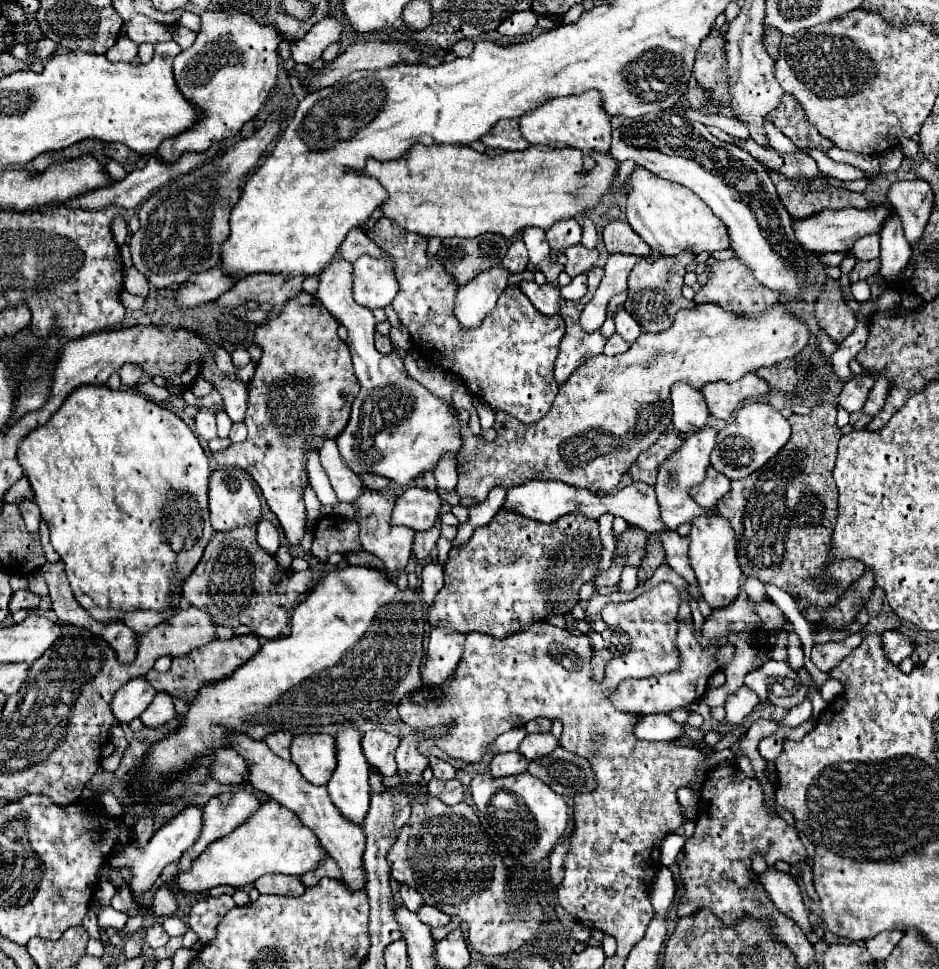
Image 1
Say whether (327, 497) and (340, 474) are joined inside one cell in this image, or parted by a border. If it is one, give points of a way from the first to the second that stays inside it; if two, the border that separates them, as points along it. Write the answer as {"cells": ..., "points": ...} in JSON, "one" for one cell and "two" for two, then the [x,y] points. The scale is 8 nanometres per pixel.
{"cells":"two","points":[[318,449],[321,464],[325,472],[327,472],[331,486],[340,501]]}

